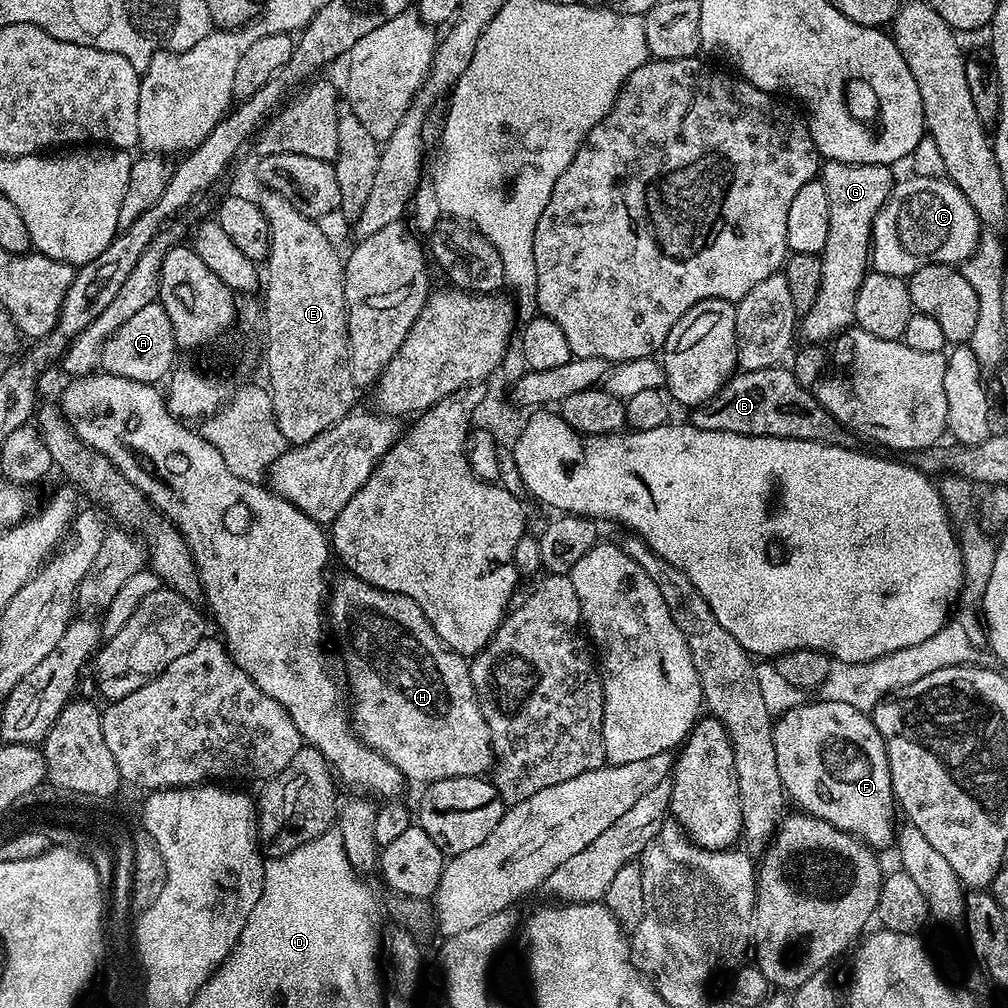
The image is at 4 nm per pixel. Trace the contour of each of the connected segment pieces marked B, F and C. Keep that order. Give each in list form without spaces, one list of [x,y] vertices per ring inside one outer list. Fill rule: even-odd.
[[[777,366],[762,370],[737,371],[705,404],[697,404],[691,409],[690,423],[702,430],[722,430],[737,432],[743,436],[765,436],[766,438],[786,438],[787,440],[821,440],[823,444],[851,445],[853,433],[841,426],[823,406],[815,395],[804,388],[794,378],[791,367]]]
[[[816,698],[813,704],[803,702],[797,705],[796,708],[786,710],[785,713],[777,715],[773,723],[773,738],[774,749],[777,755],[778,774],[781,775],[781,780],[784,783],[785,793],[790,797],[793,805],[799,806],[803,811],[807,812],[809,816],[818,816],[830,822],[834,826],[838,826],[838,830],[849,832],[851,836],[856,836],[858,839],[864,841],[869,848],[873,850],[881,850],[880,848],[891,849],[894,844],[894,837],[898,831],[898,808],[894,803],[892,795],[892,779],[890,778],[890,770],[888,769],[888,755],[886,754],[886,746],[882,734],[878,734],[878,730],[874,726],[871,715],[856,710],[854,706],[848,706],[845,702],[832,702],[821,698]]]
[[[943,175],[909,177],[893,187],[888,201],[874,218],[871,267],[882,274],[907,278],[930,263],[956,266],[969,260],[980,242],[982,225],[966,194]]]

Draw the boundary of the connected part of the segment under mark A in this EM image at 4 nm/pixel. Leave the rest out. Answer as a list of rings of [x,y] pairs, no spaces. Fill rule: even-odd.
[[[157,302],[138,310],[134,318],[122,322],[122,326],[118,326],[114,334],[106,338],[106,342],[100,348],[100,368],[115,376],[159,385],[173,371],[177,363],[176,355],[178,349],[174,338],[174,326],[170,326],[166,310]]]

